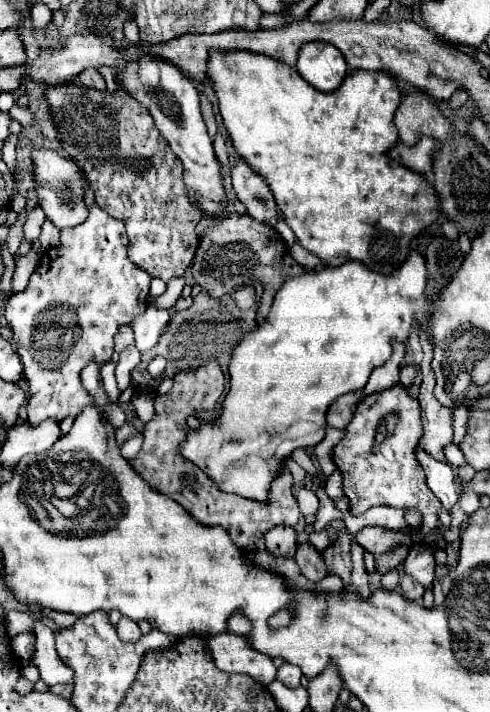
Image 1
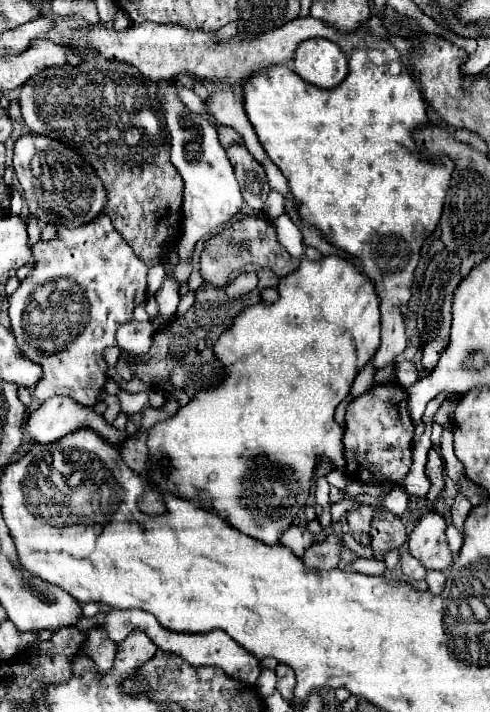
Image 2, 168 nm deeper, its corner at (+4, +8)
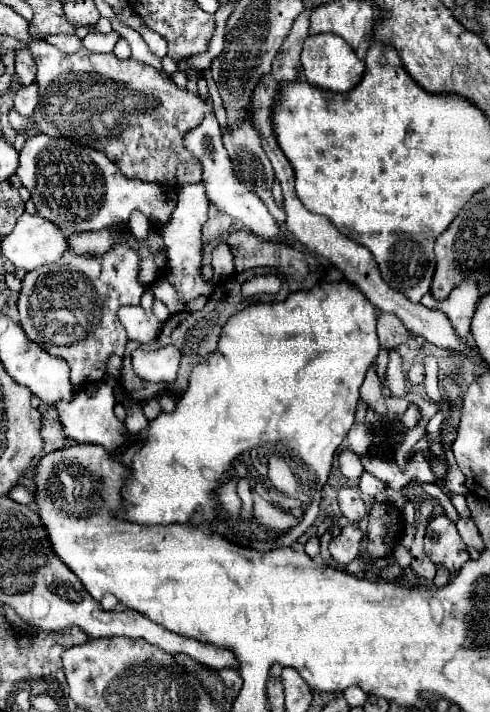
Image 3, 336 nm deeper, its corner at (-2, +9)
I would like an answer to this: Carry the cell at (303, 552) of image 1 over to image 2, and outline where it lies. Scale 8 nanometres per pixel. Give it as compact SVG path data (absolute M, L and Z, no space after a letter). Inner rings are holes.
M329 535L327 539L313 543L305 555L303 555L303 563L309 569L335 569L339 563L339 549L341 549L341 541L337 535Z

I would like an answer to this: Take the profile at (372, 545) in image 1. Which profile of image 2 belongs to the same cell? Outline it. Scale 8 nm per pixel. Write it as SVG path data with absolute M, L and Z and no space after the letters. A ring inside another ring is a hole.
M369 505L369 507L359 507L355 511L347 511L347 523L349 523L351 531L369 535L377 509L381 509L381 505Z

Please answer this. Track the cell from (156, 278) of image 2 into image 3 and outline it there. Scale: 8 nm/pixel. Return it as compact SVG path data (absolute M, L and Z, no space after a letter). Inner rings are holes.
M133 212L131 214L131 218L129 218L129 228L131 228L131 232L139 238L139 240L145 240L147 236L149 236L149 230L151 230L151 226L149 226L149 220L141 214L141 212Z

